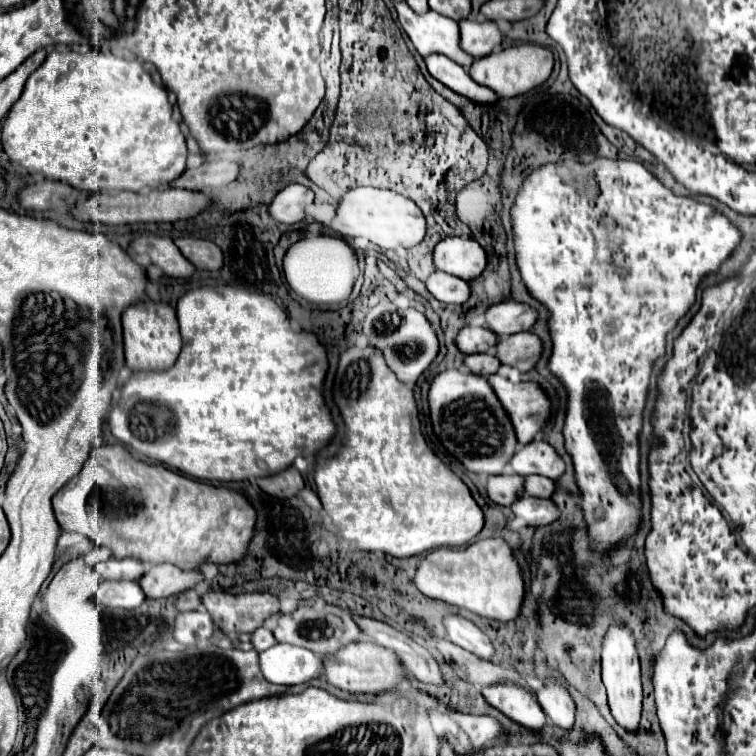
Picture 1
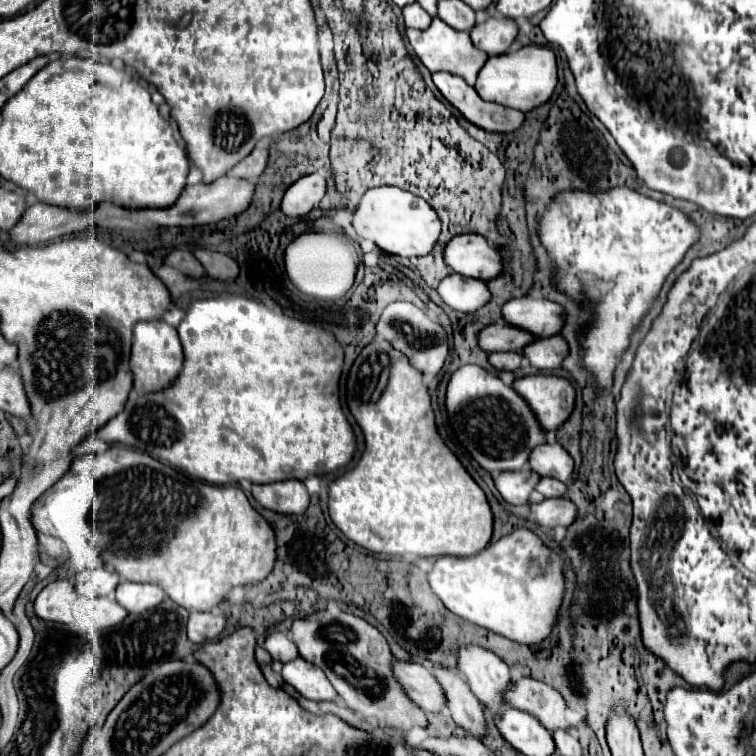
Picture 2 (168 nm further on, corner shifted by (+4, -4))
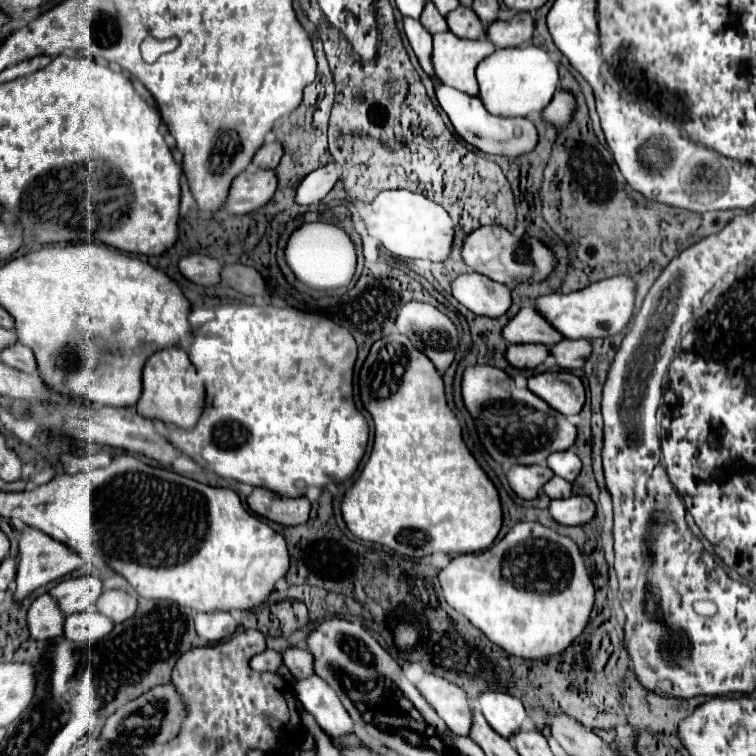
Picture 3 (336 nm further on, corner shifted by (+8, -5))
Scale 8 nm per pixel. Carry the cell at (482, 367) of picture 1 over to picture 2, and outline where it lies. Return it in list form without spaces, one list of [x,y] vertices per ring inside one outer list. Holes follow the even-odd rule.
[[[490,353],[490,363],[498,369],[498,371],[516,371],[522,363],[524,355],[522,353]]]

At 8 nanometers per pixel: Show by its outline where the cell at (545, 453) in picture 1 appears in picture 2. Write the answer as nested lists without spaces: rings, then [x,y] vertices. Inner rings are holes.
[[[546,443],[532,451],[530,467],[542,477],[554,477],[566,483],[572,477],[574,461],[560,443]]]

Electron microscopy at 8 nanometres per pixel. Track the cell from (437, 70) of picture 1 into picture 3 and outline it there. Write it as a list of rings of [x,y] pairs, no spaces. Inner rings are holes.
[[[442,84],[436,88],[436,98],[438,98],[442,110],[448,114],[450,122],[454,124],[456,132],[462,136],[462,140],[466,140],[468,144],[472,144],[474,148],[478,148],[486,154],[498,154],[498,156],[510,158],[510,156],[518,156],[518,154],[526,154],[526,152],[534,150],[534,146],[538,142],[538,132],[528,118],[494,116],[484,108],[484,104],[478,96],[468,96],[464,92],[458,92],[456,88]]]

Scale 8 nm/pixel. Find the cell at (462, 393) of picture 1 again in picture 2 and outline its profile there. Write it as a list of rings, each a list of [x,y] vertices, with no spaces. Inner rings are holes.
[[[464,365],[456,373],[452,373],[446,389],[446,409],[460,443],[464,443],[464,447],[480,463],[480,467],[490,473],[526,469],[532,449],[546,443],[546,431],[542,431],[542,425],[538,423],[538,417],[534,415],[526,399],[522,399],[510,385],[502,383],[496,373],[490,373],[478,365]]]

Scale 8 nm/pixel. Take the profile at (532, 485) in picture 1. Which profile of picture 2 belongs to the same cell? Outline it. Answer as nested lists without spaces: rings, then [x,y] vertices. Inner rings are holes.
[[[542,477],[536,491],[540,491],[544,497],[566,497],[568,485],[552,477]]]

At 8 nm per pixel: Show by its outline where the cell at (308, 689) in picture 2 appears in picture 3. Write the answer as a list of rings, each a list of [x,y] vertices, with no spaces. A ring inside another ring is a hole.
[[[316,674],[294,680],[294,694],[302,706],[314,714],[320,728],[330,736],[352,732],[352,720],[338,700],[336,692]]]

